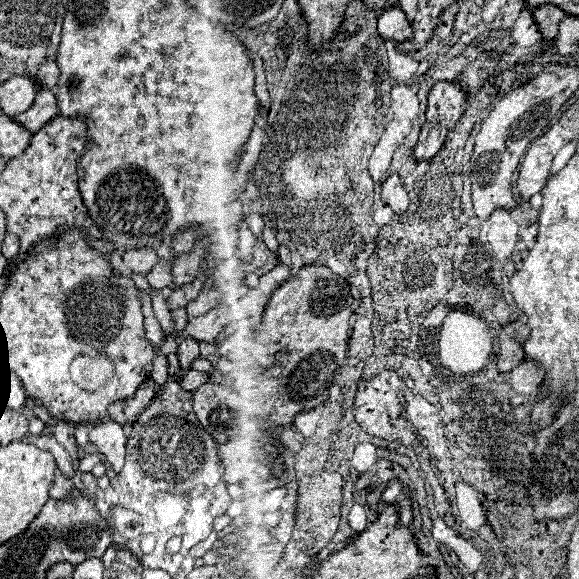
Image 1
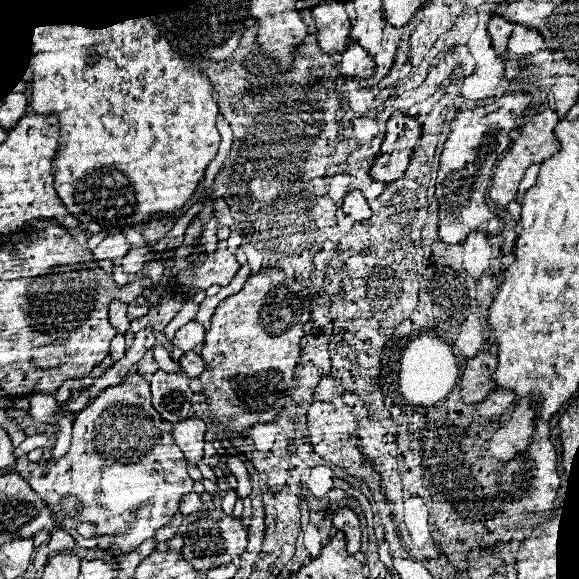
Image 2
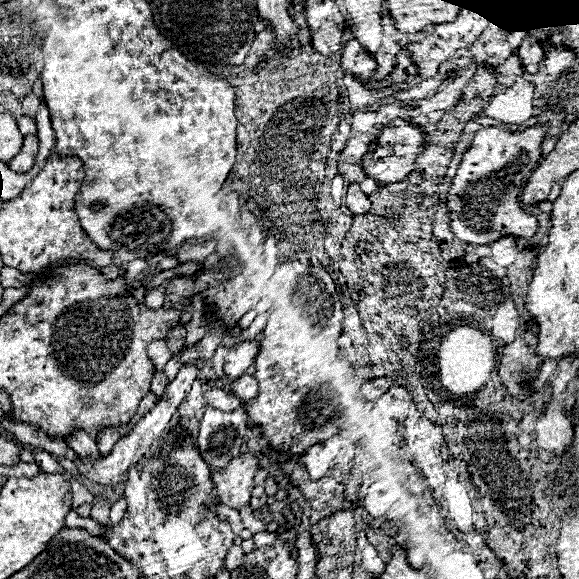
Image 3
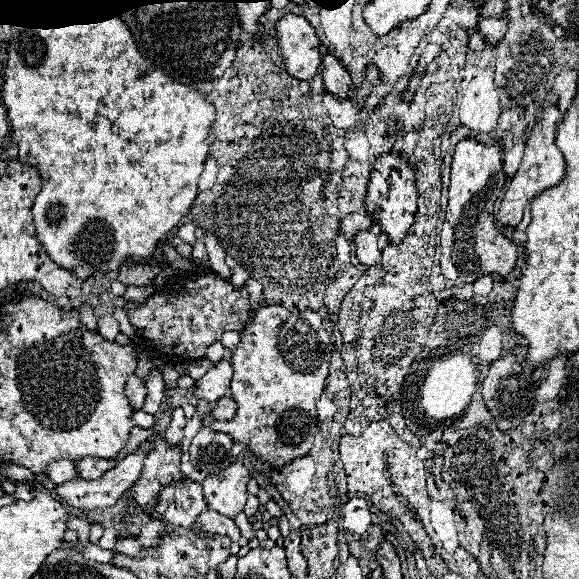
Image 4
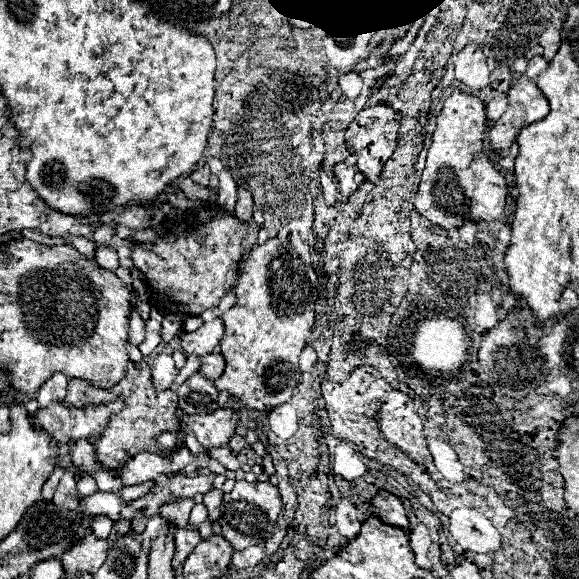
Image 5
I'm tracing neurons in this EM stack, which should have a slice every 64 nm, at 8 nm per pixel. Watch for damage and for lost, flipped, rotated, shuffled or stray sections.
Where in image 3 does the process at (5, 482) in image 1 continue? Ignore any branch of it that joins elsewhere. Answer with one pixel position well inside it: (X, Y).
(24, 518)

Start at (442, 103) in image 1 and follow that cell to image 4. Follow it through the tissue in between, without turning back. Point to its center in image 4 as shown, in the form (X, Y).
(393, 204)

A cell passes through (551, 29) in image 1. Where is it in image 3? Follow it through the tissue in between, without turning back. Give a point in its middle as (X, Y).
(531, 52)

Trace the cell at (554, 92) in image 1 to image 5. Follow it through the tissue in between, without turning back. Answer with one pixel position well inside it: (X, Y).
(460, 186)

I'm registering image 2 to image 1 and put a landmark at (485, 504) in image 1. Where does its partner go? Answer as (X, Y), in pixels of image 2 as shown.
(436, 527)

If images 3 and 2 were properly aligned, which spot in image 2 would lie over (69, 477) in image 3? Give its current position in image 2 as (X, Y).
(11, 425)

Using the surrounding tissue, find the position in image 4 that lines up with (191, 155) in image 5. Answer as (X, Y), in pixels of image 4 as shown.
(181, 210)

